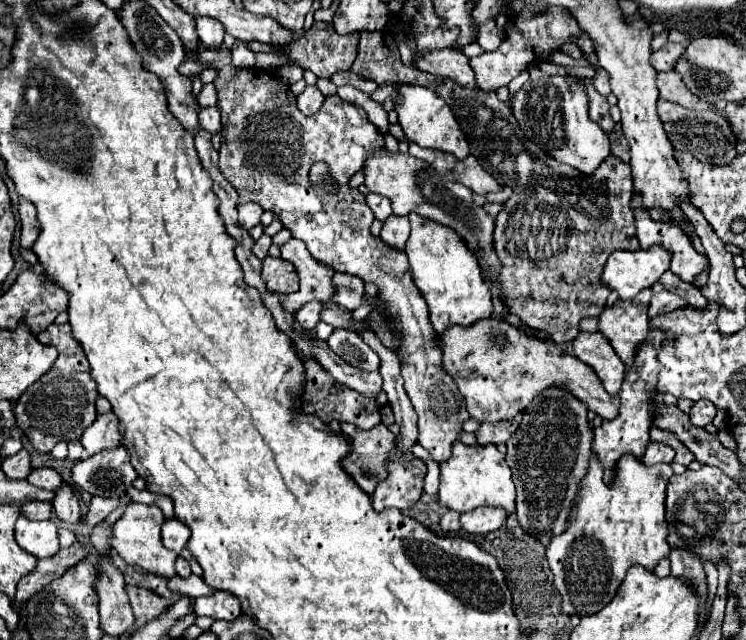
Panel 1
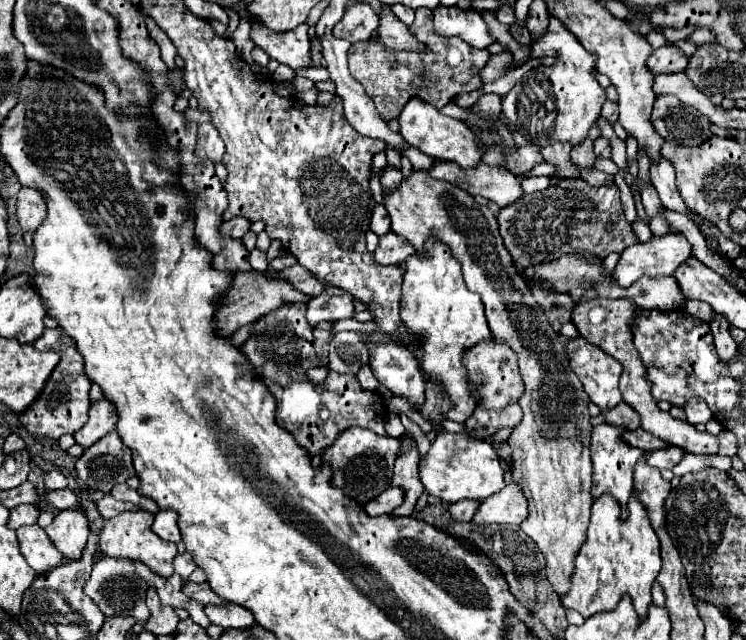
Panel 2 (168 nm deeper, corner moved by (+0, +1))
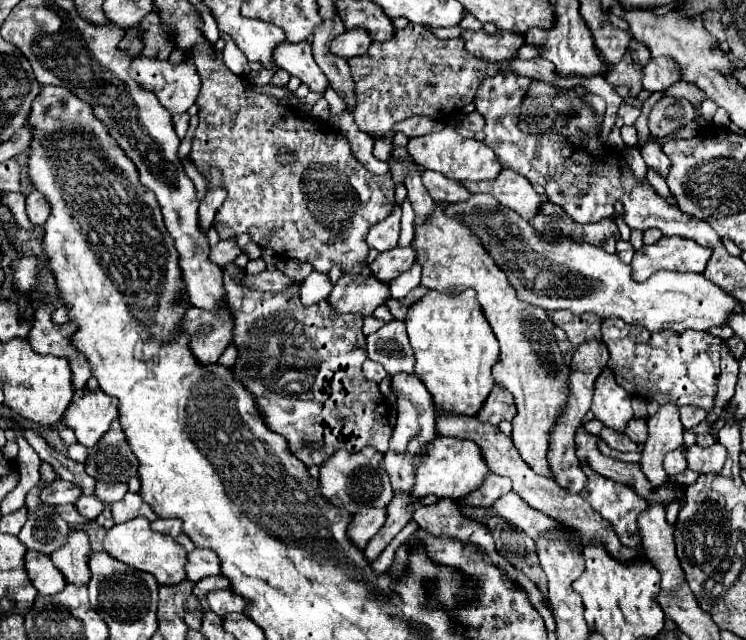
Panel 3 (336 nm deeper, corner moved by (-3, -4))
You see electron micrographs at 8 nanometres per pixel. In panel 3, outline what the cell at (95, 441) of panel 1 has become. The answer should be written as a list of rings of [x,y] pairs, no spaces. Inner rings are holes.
[[[84,392],[82,398],[74,398],[70,408],[64,412],[64,422],[76,432],[82,446],[92,448],[110,428],[112,420],[118,418],[116,398],[98,392]]]

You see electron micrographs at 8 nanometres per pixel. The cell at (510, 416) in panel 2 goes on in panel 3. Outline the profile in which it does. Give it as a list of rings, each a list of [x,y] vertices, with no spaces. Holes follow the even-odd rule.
[[[494,386],[488,400],[484,402],[484,406],[478,410],[476,418],[480,422],[486,424],[494,424],[498,426],[500,422],[508,420],[512,422],[512,418],[516,416],[516,404],[514,398],[508,394],[508,390],[500,390],[500,386]]]

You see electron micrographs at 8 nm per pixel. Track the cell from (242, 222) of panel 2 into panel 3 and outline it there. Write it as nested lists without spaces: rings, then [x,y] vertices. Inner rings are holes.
[[[236,238],[218,240],[218,244],[212,246],[212,262],[216,262],[218,266],[224,266],[224,264],[228,264],[228,262],[234,262],[240,252],[242,252],[242,250],[238,248]]]

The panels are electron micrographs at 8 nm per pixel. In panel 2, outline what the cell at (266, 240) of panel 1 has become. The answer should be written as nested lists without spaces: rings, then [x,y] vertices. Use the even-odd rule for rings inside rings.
[[[253,249],[253,251],[249,253],[249,263],[251,263],[251,267],[253,267],[255,271],[265,271],[267,265],[269,265],[265,253],[261,253],[259,249]]]

